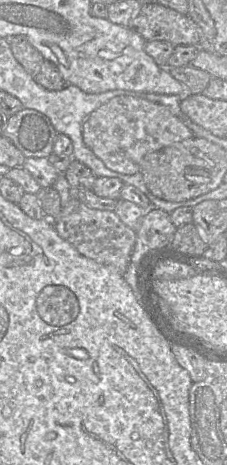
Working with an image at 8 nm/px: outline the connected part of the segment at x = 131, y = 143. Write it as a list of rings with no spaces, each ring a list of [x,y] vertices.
[[[129,95],[110,99],[82,123],[85,145],[108,169],[126,175],[140,171],[142,159],[146,154],[192,137],[193,132],[167,107]]]

